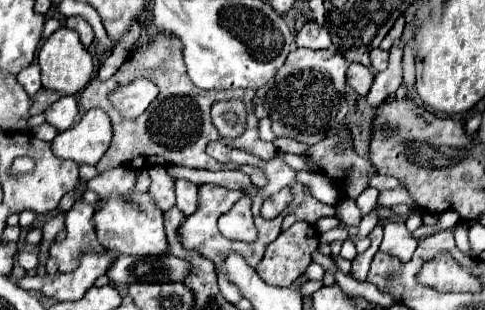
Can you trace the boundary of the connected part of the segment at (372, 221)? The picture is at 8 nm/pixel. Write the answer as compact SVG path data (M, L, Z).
M376 209L374 211L370 211L366 217L362 217L362 221L360 221L360 231L358 231L358 235L356 237L366 237L374 227L376 227L376 223L378 223L378 215L376 215Z

